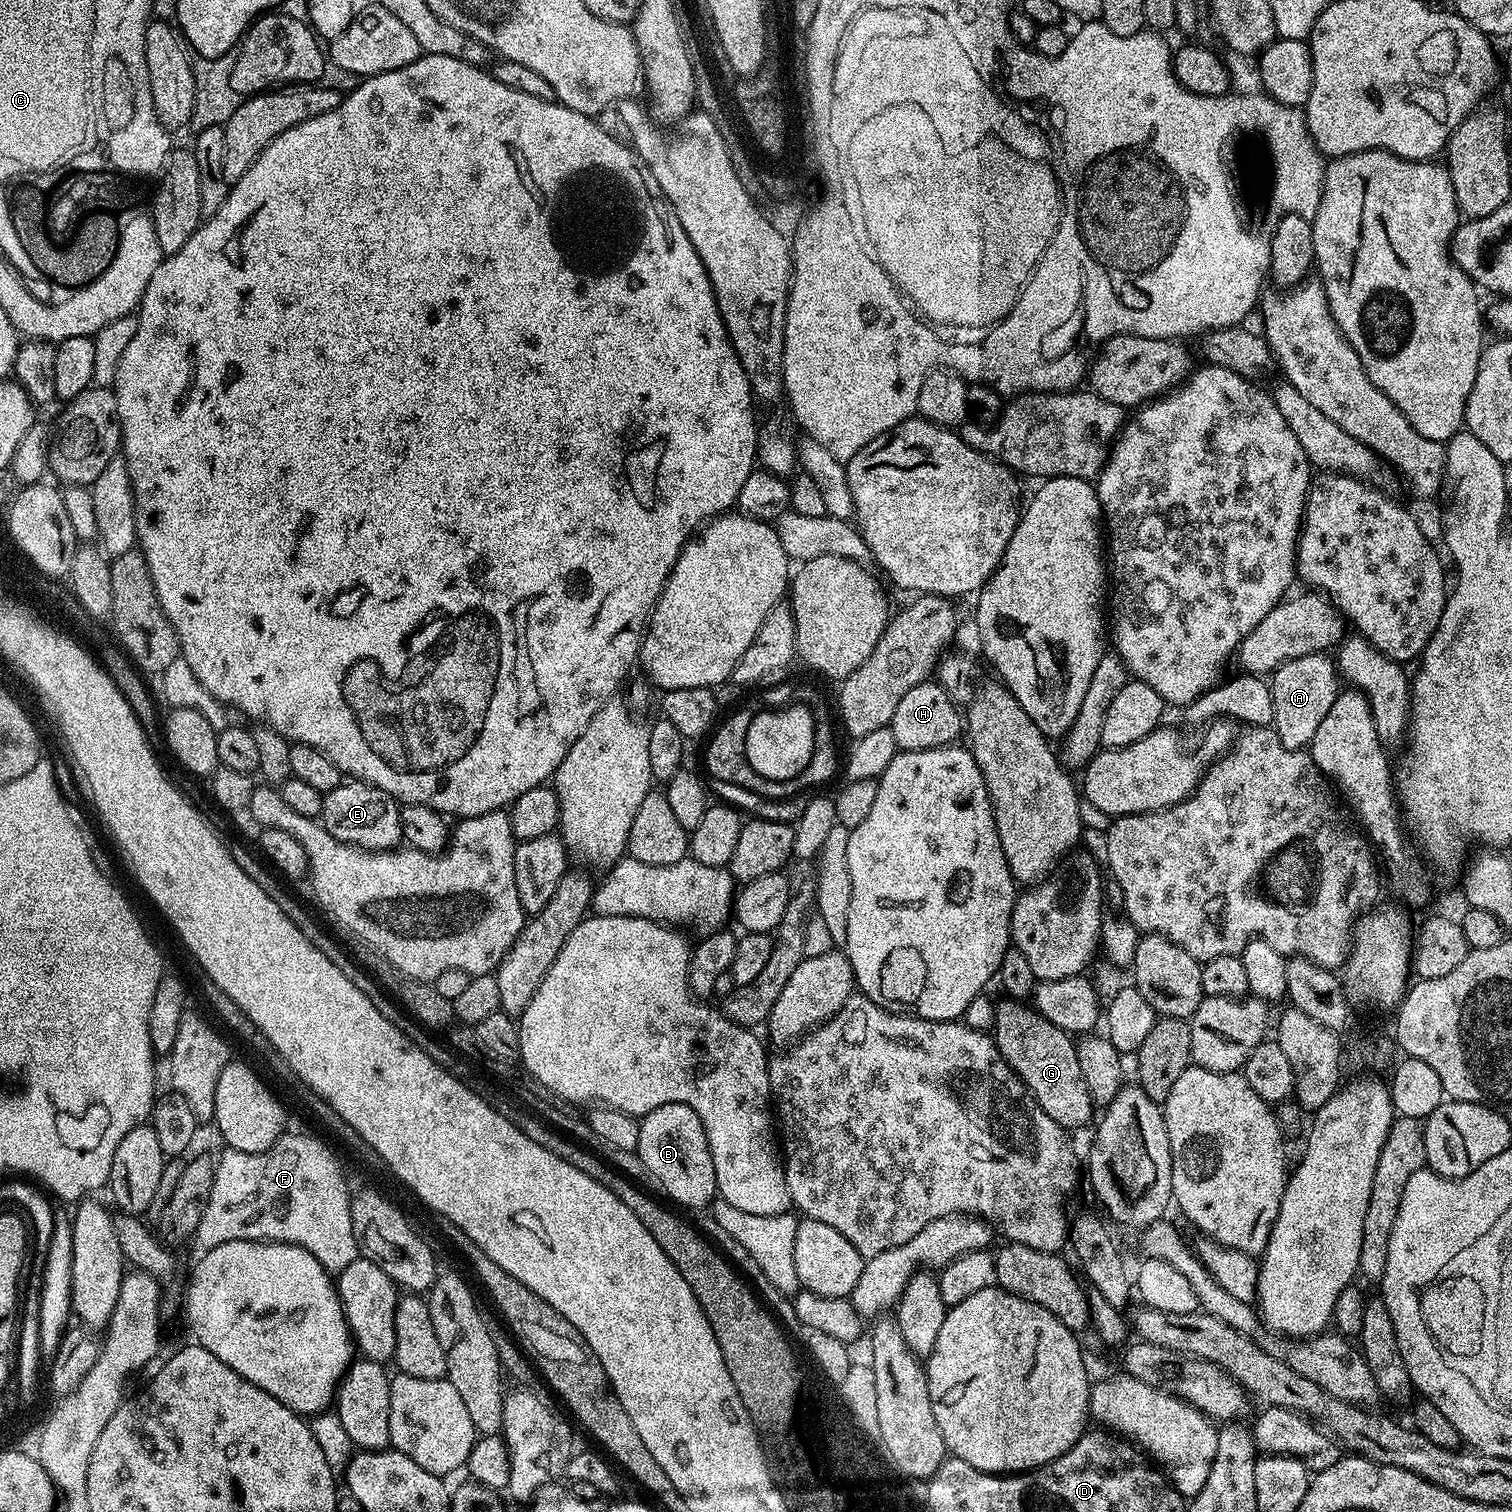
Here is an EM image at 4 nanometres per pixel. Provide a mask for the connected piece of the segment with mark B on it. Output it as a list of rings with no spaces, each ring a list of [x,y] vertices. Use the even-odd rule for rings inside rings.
[[[685,1104],[658,1106],[640,1120],[640,1133],[635,1153],[644,1163],[644,1172],[664,1187],[672,1200],[684,1208],[707,1209],[717,1199],[716,1171],[706,1142],[702,1118]]]

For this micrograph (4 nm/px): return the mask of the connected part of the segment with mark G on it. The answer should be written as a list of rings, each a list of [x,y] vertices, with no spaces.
[[[1011,998],[1001,1001],[996,1004],[994,1039],[1004,1061],[1016,1069],[1024,1085],[1034,1094],[1038,1106],[1042,1106],[1054,1122],[1066,1130],[1082,1127],[1091,1118],[1094,1105],[1078,1066],[1073,1037],[1054,1026],[1054,1022],[1046,1022],[1035,1007]]]

